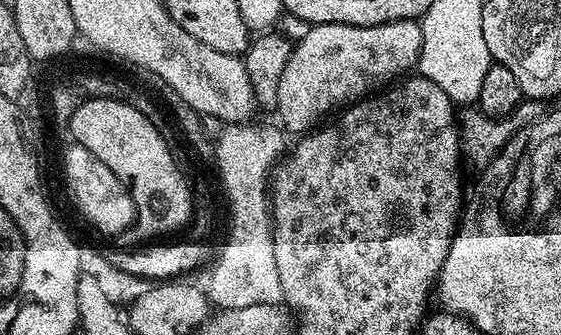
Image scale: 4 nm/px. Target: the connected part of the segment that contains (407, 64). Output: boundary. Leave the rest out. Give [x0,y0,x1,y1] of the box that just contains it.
[275,18,423,136]

